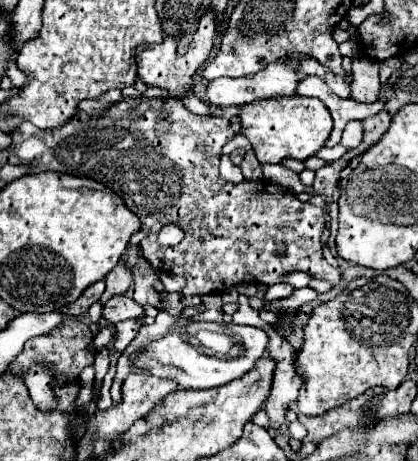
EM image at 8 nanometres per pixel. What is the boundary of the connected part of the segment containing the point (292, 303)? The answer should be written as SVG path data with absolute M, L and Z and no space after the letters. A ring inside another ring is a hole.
M305 286L305 288L295 290L289 298L273 300L273 302L267 306L267 310L271 310L271 312L275 312L275 310L279 310L279 308L285 308L285 310L297 310L297 308L301 308L303 304L313 302L315 298L319 298L319 292L313 290L313 288L309 288L309 286Z

